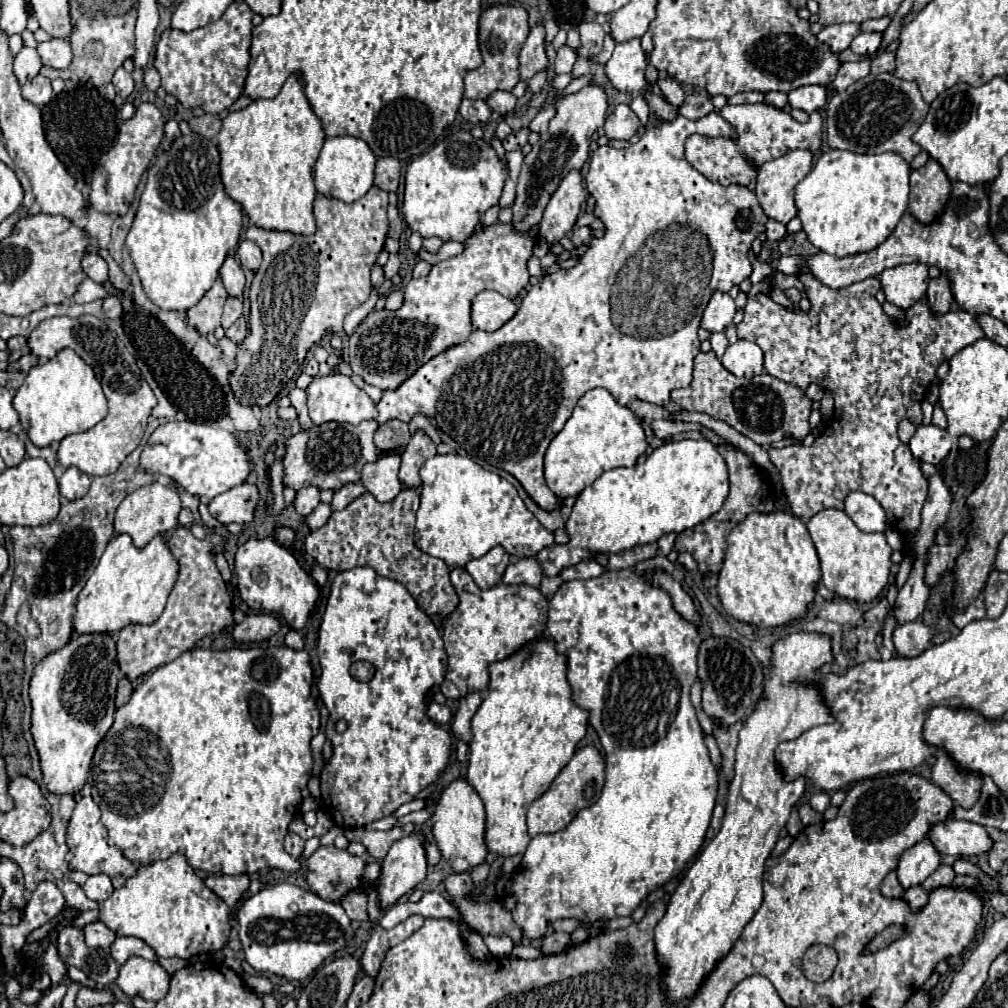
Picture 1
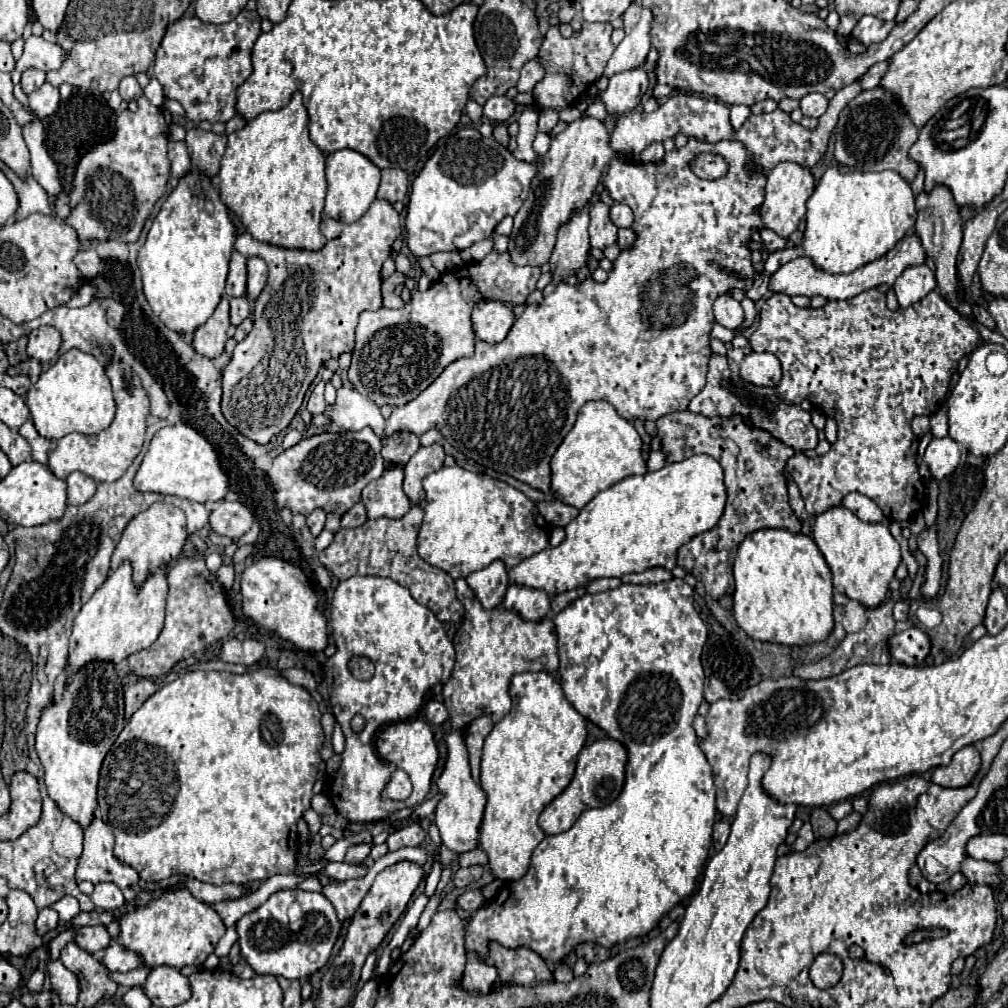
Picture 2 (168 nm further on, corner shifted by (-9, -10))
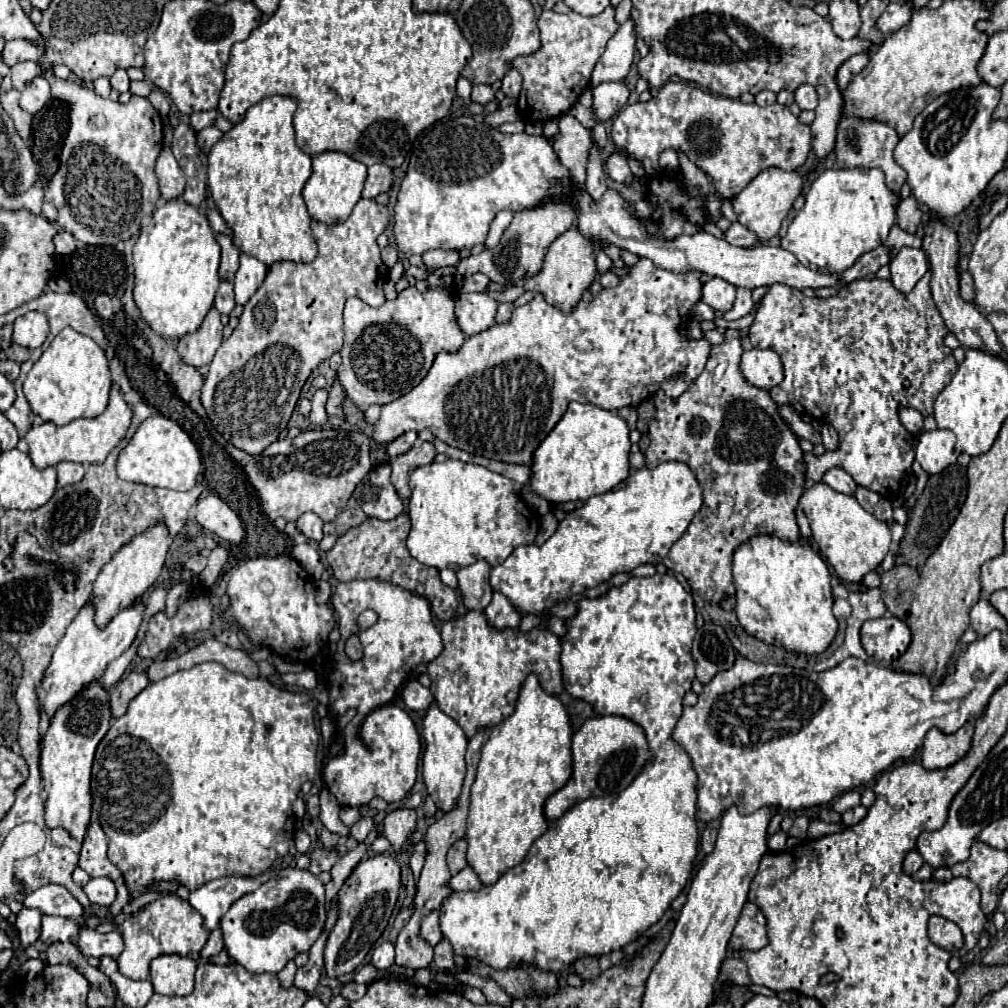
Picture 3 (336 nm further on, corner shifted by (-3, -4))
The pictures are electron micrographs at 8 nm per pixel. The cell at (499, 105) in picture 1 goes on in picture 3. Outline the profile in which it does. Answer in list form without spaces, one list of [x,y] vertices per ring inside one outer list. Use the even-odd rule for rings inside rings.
[[[475,84],[475,86],[473,86],[473,92],[471,92],[471,100],[473,100],[473,102],[487,104],[487,102],[491,102],[493,98],[495,98],[495,96],[493,96],[491,86],[487,86],[487,84]]]

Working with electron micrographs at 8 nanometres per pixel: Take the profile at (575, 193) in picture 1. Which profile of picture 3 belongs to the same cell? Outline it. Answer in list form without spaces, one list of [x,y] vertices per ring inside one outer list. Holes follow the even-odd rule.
[[[571,228],[565,234],[561,234],[549,246],[549,252],[547,252],[545,264],[543,264],[543,270],[535,278],[527,280],[527,283],[523,287],[513,286],[504,292],[495,292],[487,289],[485,293],[501,303],[514,302],[524,292],[533,291],[541,294],[547,304],[559,308],[561,312],[571,312],[577,306],[577,302],[581,300],[583,292],[589,290],[591,282],[595,280],[595,274],[597,274],[597,268],[595,268],[593,244],[587,242],[587,238],[583,238],[577,228]]]

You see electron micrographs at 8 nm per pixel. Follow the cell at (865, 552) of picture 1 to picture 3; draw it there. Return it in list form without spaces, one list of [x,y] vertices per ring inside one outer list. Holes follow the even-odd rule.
[[[815,482],[803,492],[799,506],[809,518],[813,540],[819,546],[819,554],[843,582],[859,584],[861,578],[867,572],[875,570],[887,556],[891,546],[889,524],[877,520],[873,514],[863,510],[853,496],[835,492],[825,482]]]

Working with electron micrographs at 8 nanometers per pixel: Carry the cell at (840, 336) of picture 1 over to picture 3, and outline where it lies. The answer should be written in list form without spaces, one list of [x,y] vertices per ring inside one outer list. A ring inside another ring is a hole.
[[[927,270],[909,294],[899,292],[891,280],[853,280],[831,298],[807,298],[797,288],[773,284],[761,300],[749,328],[749,338],[755,348],[775,350],[785,368],[783,382],[769,390],[771,398],[779,406],[801,404],[809,416],[821,418],[821,422],[831,424],[839,434],[839,450],[825,452],[823,456],[805,454],[807,480],[821,482],[829,468],[839,466],[849,472],[859,486],[865,486],[887,500],[901,494],[901,482],[911,472],[915,460],[915,438],[901,426],[899,408],[915,408],[923,416],[929,416],[935,398],[957,372],[953,350],[943,344],[949,330],[931,298],[929,280],[931,270]],[[903,380],[911,382],[909,390],[903,388]]]

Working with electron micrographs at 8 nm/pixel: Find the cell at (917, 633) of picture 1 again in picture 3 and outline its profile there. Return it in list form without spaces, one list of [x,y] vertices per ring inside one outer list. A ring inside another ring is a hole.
[[[895,616],[867,620],[861,626],[861,644],[875,662],[893,662],[911,642],[911,630]]]

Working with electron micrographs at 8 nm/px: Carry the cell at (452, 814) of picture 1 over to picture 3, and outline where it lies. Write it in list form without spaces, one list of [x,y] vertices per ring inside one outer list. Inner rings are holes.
[[[431,702],[425,716],[423,716],[423,730],[421,730],[425,752],[423,752],[423,780],[429,794],[435,798],[435,804],[441,812],[451,810],[455,806],[455,798],[463,786],[465,778],[465,750],[467,750],[467,736],[461,726],[441,712],[437,702]]]

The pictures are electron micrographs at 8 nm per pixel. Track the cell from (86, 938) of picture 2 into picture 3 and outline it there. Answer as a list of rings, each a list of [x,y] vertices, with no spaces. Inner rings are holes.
[[[43,916],[41,920],[41,940],[45,944],[53,944],[57,940],[65,942],[65,940],[71,940],[79,934],[79,926],[69,920],[69,918],[61,918],[61,916]]]

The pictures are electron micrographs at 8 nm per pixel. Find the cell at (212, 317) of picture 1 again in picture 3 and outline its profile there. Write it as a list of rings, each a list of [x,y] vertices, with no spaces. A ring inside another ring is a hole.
[[[211,308],[201,328],[193,334],[183,336],[177,342],[177,352],[185,364],[201,368],[213,360],[221,342],[223,342],[223,324],[219,312]]]

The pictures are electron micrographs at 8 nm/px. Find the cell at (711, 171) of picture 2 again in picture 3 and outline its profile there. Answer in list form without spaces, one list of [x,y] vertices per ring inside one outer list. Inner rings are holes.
[[[683,81],[668,82],[649,102],[637,102],[625,106],[613,120],[611,138],[617,148],[625,148],[629,156],[637,158],[643,164],[645,172],[651,176],[653,172],[655,174],[659,172],[657,160],[663,150],[673,148],[675,152],[677,150],[685,152],[689,160],[695,162],[697,168],[701,168],[709,176],[715,194],[719,194],[721,198],[735,198],[765,168],[773,168],[773,166],[781,170],[801,168],[811,152],[809,126],[799,122],[799,118],[795,118],[787,106],[777,102],[765,108],[757,104],[743,104],[741,100],[711,94],[697,85]]]

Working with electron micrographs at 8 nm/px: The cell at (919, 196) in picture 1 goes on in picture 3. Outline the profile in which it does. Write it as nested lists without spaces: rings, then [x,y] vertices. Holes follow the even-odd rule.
[[[931,222],[929,226],[925,226],[925,238],[923,238],[923,250],[929,256],[931,262],[931,290],[933,290],[933,300],[949,328],[951,334],[955,334],[955,338],[961,342],[963,348],[973,348],[973,350],[981,350],[987,352],[991,356],[1001,356],[1003,348],[997,340],[997,334],[991,326],[991,322],[969,302],[963,302],[963,298],[959,298],[959,274],[957,274],[957,252],[959,252],[959,242],[957,242],[957,234],[947,228],[943,222]]]

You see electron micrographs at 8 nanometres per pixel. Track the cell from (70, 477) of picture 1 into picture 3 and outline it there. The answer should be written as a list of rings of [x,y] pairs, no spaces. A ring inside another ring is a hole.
[[[65,460],[65,462],[59,462],[55,468],[57,468],[57,474],[59,474],[59,478],[57,478],[59,486],[79,482],[83,478],[83,474],[85,474],[85,466],[79,464],[79,462],[67,462]]]

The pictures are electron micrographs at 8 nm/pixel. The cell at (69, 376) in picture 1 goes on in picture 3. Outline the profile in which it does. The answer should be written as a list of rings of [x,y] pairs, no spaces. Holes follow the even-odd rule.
[[[67,326],[33,364],[23,382],[23,392],[37,416],[61,426],[75,418],[99,416],[107,408],[111,382],[109,360],[101,346],[93,338]]]

